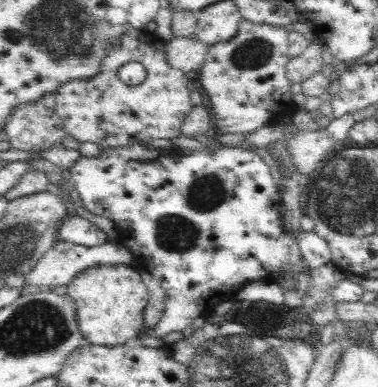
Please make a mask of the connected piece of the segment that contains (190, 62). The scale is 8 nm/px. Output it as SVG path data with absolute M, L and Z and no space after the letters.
M194 35L191 37L173 36L165 43L167 62L187 75L193 75L202 67L210 45L202 43Z

